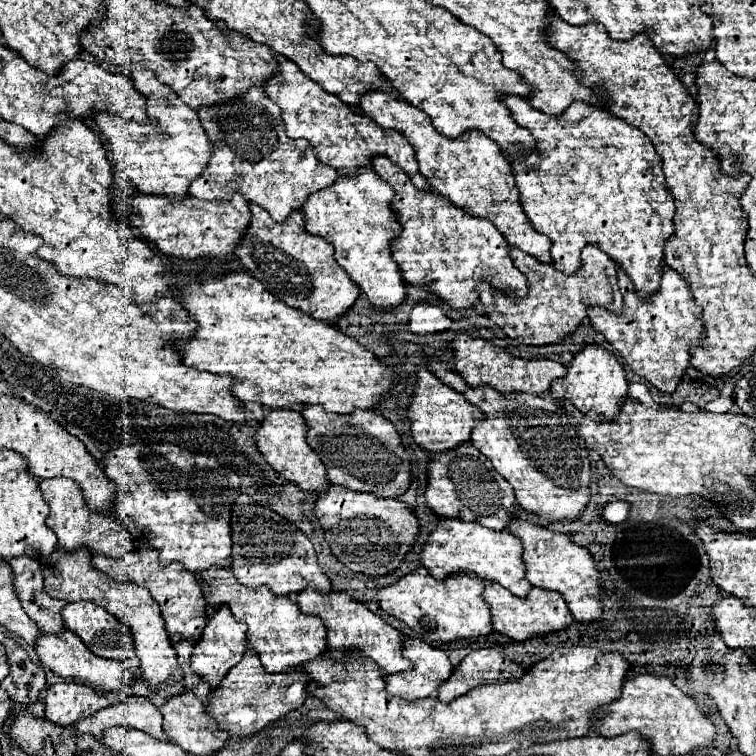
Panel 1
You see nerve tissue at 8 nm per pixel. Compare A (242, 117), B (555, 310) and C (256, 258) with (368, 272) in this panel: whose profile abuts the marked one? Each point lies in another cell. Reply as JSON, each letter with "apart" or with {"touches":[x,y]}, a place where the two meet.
{"A":{"touches":[318,190]},"B":"apart","C":{"touches":[333,251]}}

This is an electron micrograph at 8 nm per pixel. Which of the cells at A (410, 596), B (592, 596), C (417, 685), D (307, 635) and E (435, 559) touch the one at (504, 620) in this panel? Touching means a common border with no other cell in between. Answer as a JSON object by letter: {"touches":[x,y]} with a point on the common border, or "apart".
{"A":{"touches":[488,605]},"B":{"touches":[560,594]},"C":"apart","D":"apart","E":{"touches":[507,588]}}

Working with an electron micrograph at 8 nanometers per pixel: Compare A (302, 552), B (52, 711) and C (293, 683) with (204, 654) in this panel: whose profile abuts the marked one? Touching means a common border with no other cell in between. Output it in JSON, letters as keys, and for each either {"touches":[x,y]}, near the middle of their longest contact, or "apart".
{"A":"apart","B":"apart","C":{"touches":[227,672]}}

